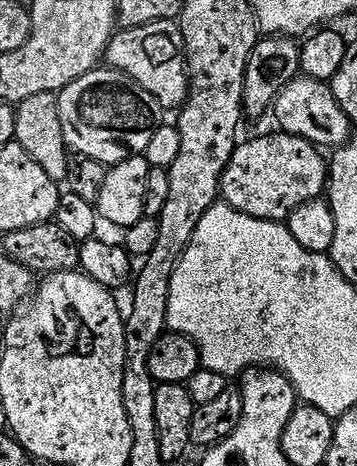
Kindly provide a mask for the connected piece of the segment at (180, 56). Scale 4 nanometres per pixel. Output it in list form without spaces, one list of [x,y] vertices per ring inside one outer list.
[[[176,20],[153,21],[139,29],[118,32],[105,53],[105,61],[108,68],[124,71],[129,77],[134,77],[144,89],[151,91],[158,106],[165,108],[166,105],[167,108],[176,110],[190,94],[185,37]]]

